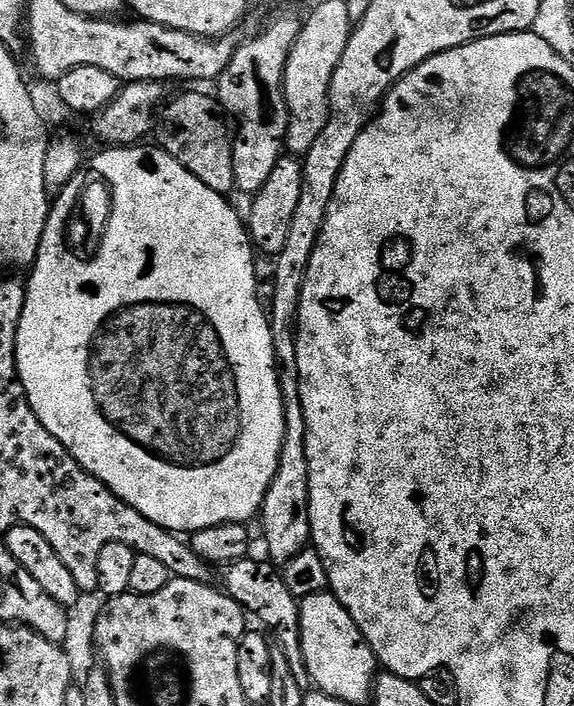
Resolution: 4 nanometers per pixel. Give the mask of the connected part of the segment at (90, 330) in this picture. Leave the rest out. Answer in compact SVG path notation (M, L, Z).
M112 146L99 153L100 168L104 168L104 172L108 172L108 180L112 180L112 184L116 184L116 205L114 207L116 208L116 221L122 222L122 225L124 224L124 260L69 258L69 256L64 254L64 248L60 248L60 224L64 224L64 204L54 204L54 207L51 209L48 225L44 228L44 237L40 239L40 250L36 254L34 267L31 269L31 271L33 270L32 281L27 281L26 284L24 312L20 316L20 325L16 331L16 370L20 373L20 381L24 387L24 392L28 395L30 406L34 410L36 417L42 422L42 426L46 426L46 430L50 430L50 434L54 438L58 438L58 442L62 442L62 446L66 446L66 450L83 466L84 471L88 472L91 476L97 476L106 487L112 490L112 493L119 500L125 500L131 508L138 510L138 514L150 518L150 522L154 522L158 526L167 528L169 532L175 532L177 534L191 534L203 528L218 526L219 524L244 524L248 522L251 516L253 519L259 513L260 506L264 502L264 496L268 493L270 482L278 470L280 451L284 445L284 399L280 393L280 373L278 371L276 351L274 350L270 316L266 311L265 305L263 308L260 305L259 298L256 297L256 264L252 261L254 248L250 243L250 233L242 216L239 216L224 201L227 199L221 193L203 184L194 174L190 174L173 156L168 155L163 147L140 147L144 146L128 146L125 148Z

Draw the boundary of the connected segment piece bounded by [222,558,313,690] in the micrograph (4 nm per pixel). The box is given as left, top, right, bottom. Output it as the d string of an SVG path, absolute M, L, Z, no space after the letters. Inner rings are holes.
M252 558L233 560L227 565L224 572L223 591L234 597L245 613L257 616L265 629L273 628L276 631L276 640L279 651L283 652L286 662L290 666L290 674L294 674L294 682L305 690L313 687L310 670L306 670L305 659L302 658L302 644L300 638L300 605L298 597L286 590L283 575L271 572L267 563L256 565Z

